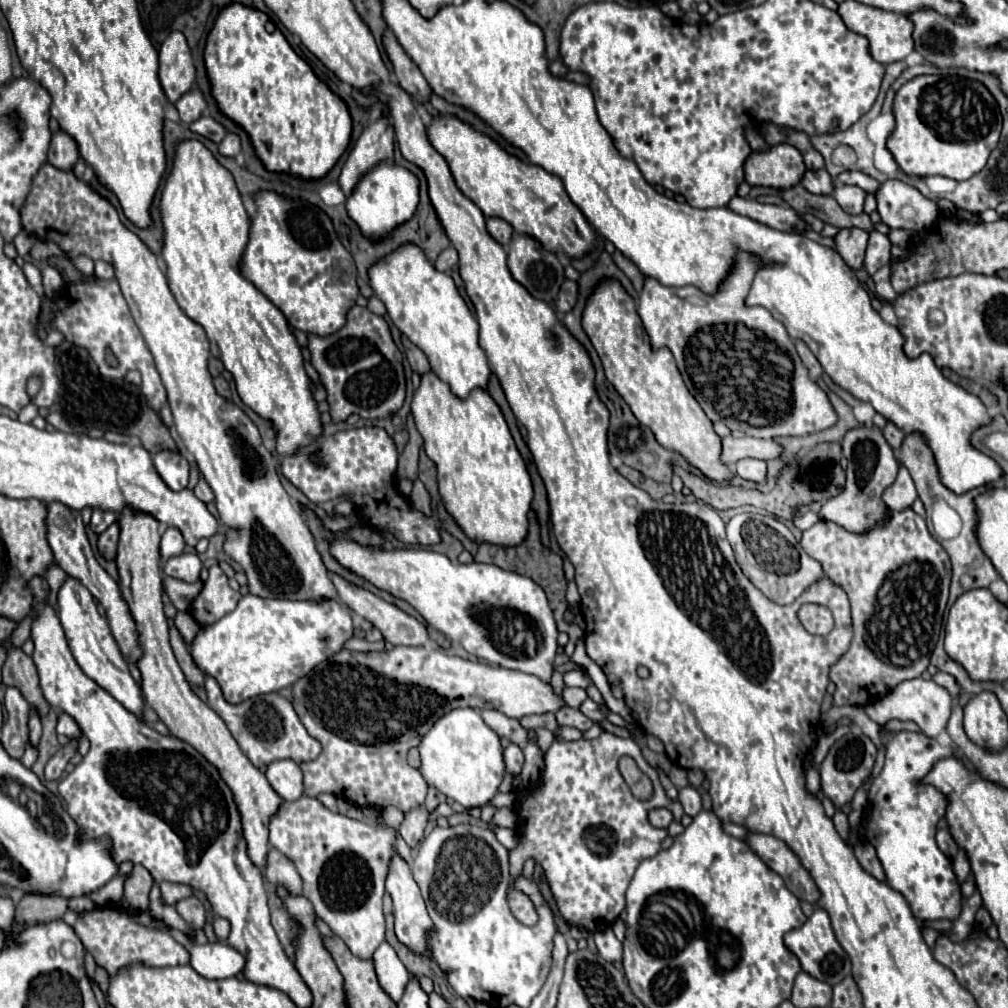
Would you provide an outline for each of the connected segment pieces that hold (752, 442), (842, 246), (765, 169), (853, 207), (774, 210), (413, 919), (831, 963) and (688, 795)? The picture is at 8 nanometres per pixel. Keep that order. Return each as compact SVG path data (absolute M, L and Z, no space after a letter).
M725 436L721 438L721 460L723 462L739 462L743 458L759 458L759 460L771 460L781 454L781 446L773 440L761 440L761 438L733 438Z
M843 228L837 232L833 240L835 240L835 250L841 254L845 264L851 266L853 270L859 270L863 266L869 234L861 228Z
M785 142L769 146L765 152L751 152L745 160L745 180L751 186L789 188L799 184L803 172L803 154Z
M841 186L841 188L835 188L833 190L833 198L849 214L861 214L863 212L865 190L857 188L857 186Z
M733 196L733 200L729 200L727 208L731 208L733 212L743 214L755 222L761 222L769 228L775 228L775 230L791 232L791 228L795 228L795 230L807 228L807 224L799 218L799 214L793 208L761 204L753 198L741 198L741 196Z
M395 852L391 862L389 862L389 872L387 872L387 880L385 880L385 888L389 892L389 896L393 898L393 914L395 914L395 934L397 938L409 946L413 952L417 954L429 954L427 948L427 932L433 930L433 922L425 910L425 902L421 898L421 890L417 886L417 882L413 880L411 868L409 864Z
M815 908L811 918L801 928L789 932L785 936L785 944L799 958L801 968L807 974L811 974L813 978L821 980L821 982L827 982L827 984L835 986L845 976L851 974L851 960L849 960L847 952L841 948L841 944L837 942L835 934L833 934L833 928L831 928L831 922L829 922L829 914L823 908Z
M685 786L679 790L679 802L689 816L697 816L701 812L701 796L693 786Z

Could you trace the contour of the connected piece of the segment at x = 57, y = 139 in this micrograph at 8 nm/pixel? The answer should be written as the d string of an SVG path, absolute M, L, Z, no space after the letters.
M63 130L53 132L51 146L49 146L49 164L61 170L71 170L79 158L77 142Z

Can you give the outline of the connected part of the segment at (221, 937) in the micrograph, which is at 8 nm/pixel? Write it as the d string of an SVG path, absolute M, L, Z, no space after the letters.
M215 916L215 922L213 922L213 930L215 930L217 942L223 942L223 944L225 944L225 942L227 942L227 936L229 936L229 930L231 930L231 926L229 926L229 920Z

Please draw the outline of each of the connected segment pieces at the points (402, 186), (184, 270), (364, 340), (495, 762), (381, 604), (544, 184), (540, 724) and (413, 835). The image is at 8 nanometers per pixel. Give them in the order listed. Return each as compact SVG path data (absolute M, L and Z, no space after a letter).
M379 162L361 176L351 196L347 198L347 212L359 224L361 232L373 240L385 238L395 226L407 222L419 204L419 180L405 166L395 162Z
M179 140L171 174L159 200L159 214L163 224L161 258L167 264L169 288L189 318L203 326L211 342L211 354L219 358L233 374L241 400L259 416L271 418L277 428L277 452L287 456L299 446L319 440L323 428L319 420L317 402L309 392L309 376L303 368L303 356L289 324L279 308L275 308L263 292L259 292L237 268L249 240L249 214L243 208L241 194L227 168L223 168L211 150L199 140Z
M355 304L349 308L347 322L341 330L333 332L329 336L309 334L307 348L311 352L311 364L317 370L321 386L327 392L329 414L335 424L347 420L351 414L359 414L365 420L387 418L387 416L393 416L403 406L403 400L405 400L405 374L403 374L403 364L401 364L403 356L397 350L383 316L377 316L377 314L369 312L367 308L361 308Z
M457 708L441 716L441 720L435 720L433 728L421 738L419 754L419 770L427 784L467 808L487 804L497 794L497 788L505 776L499 736L473 708Z
M329 572L329 576L331 576L331 582L333 582L335 590L337 590L339 600L341 600L343 604L347 604L355 614L361 614L363 618L367 618L375 628L379 628L381 634L383 634L383 638L385 638L387 642L391 642L391 644L395 644L395 646L399 646L399 644L401 644L401 646L427 646L427 644L429 644L429 636L427 636L425 626L423 626L421 622L417 622L413 616L409 616L409 614L405 614L403 610L399 610L397 606L393 606L393 604L381 600L379 596L371 594L369 590L359 588L359 586L355 586L355 584L347 582L347 580L341 578L339 574Z
M453 114L431 116L427 138L433 148L445 156L459 190L473 200L485 216L503 218L517 234L537 238L551 252L561 248L571 258L579 258L593 248L595 232L583 212L571 202L557 176L545 172L541 166L529 166L521 158L509 154L491 136L477 132L471 124Z
M533 714L533 716L525 716L521 718L521 726L523 728L547 728L553 734L559 732L559 724L555 720L555 714Z
M417 806L409 812L405 812L405 818L399 826L399 832L401 836L405 838L405 842L413 848L417 846L417 842L423 838L423 832L425 832L425 826L427 826L427 820L429 820L429 812L425 806Z

